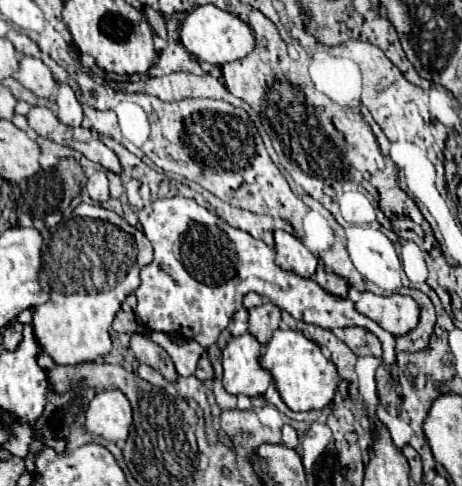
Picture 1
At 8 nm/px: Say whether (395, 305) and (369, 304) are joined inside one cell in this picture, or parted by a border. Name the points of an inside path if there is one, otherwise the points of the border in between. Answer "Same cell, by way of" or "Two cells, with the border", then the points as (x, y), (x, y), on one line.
Same cell, by way of (382, 302)

